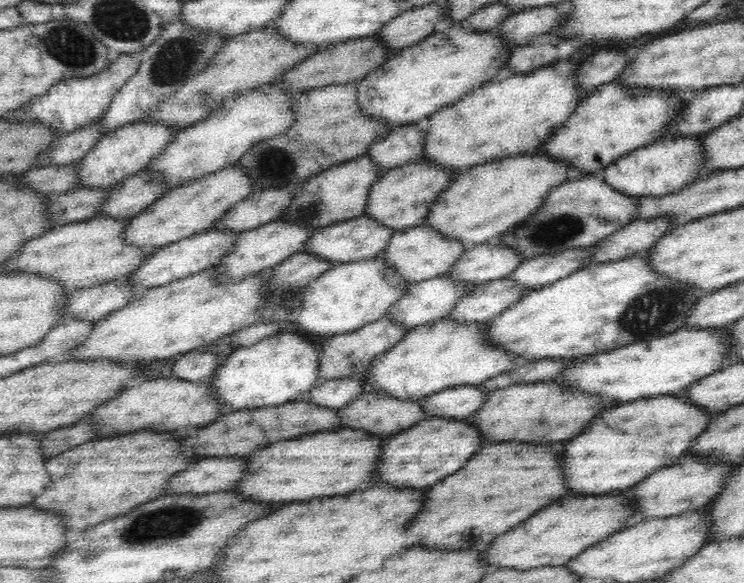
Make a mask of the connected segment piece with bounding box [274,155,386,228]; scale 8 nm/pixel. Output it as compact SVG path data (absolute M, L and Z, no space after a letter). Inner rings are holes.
M368 155L330 167L304 181L294 192L292 204L274 221L290 221L322 228L361 217L366 210L370 188L385 172Z

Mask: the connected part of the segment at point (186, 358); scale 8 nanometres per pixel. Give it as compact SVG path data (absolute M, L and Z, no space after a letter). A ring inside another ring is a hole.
M196 350L177 357L173 366L172 377L208 384L221 365L213 353Z

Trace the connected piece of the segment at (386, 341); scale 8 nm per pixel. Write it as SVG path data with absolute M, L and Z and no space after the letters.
M384 318L368 324L355 332L344 335L334 335L323 340L322 344L318 345L318 347L320 347L319 374L321 380L358 378L366 375L371 368L370 362L372 362L378 354L384 354L386 350L394 348L400 340L406 337L409 331L409 328L401 326L398 322Z

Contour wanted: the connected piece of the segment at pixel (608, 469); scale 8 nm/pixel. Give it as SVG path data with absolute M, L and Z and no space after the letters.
M676 395L650 397L617 404L594 418L580 436L568 440L564 454L564 474L570 493L601 495L627 491L652 472L681 462L682 456L706 430L712 418L722 414L690 403Z

